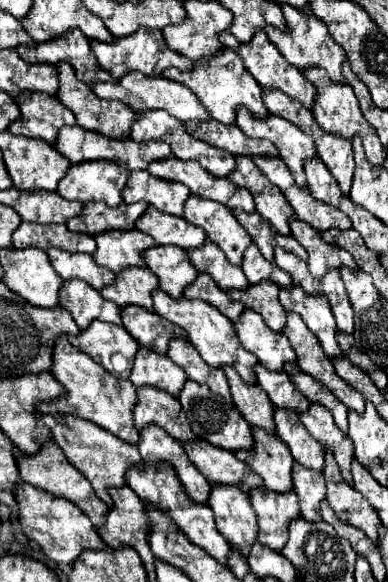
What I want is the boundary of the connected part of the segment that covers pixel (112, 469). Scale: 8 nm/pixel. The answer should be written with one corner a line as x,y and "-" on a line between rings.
37,413
39,421
43,421
49,431
53,433
53,441
61,447
61,451
65,453
65,457
69,459
69,463
87,477
87,481
93,485
93,491
97,493
97,497
101,501
105,501
107,505
111,505
111,497
107,493
107,487
123,487
125,485
125,471
129,467
141,465
141,457
135,445
121,441
119,437
107,433
105,429
99,429
99,425
93,425
91,421
83,421
79,417
61,417
61,421
57,421
51,415
41,415

